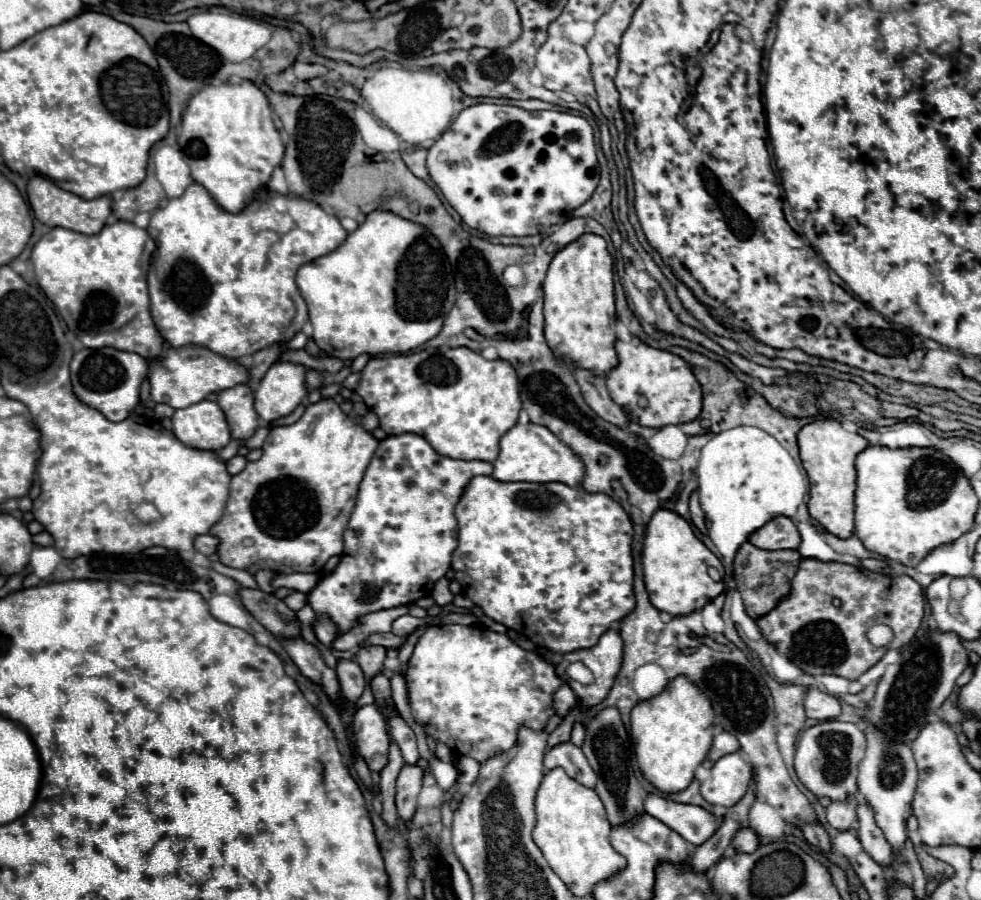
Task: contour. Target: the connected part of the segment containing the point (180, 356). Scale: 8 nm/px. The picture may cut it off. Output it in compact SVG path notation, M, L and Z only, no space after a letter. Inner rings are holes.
M179 347L169 349L163 361L151 361L149 367L151 399L155 403L165 403L173 409L183 409L193 403L203 401L211 393L231 389L247 381L247 367L239 361L225 359L205 347Z

